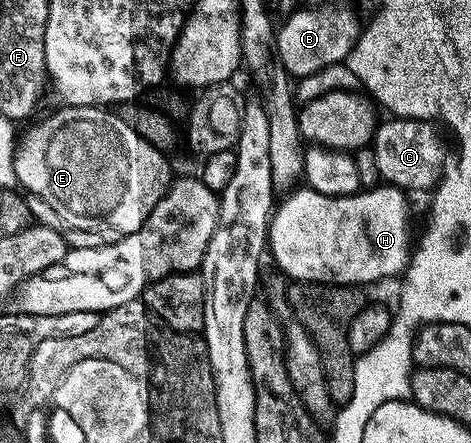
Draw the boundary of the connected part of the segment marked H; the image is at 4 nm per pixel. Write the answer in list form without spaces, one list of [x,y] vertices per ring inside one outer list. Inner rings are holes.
[[[306,185],[292,190],[292,195],[287,195],[283,200],[278,200],[270,217],[270,226],[267,228],[267,238],[269,240],[269,255],[275,258],[275,263],[288,275],[288,280],[300,283],[333,283],[336,285],[364,285],[363,283],[375,283],[378,279],[391,279],[402,276],[407,269],[407,264],[411,261],[413,250],[413,235],[411,239],[411,207],[407,204],[408,196],[398,187],[390,185],[375,185],[370,189],[360,189],[354,195],[326,195],[317,193]]]

